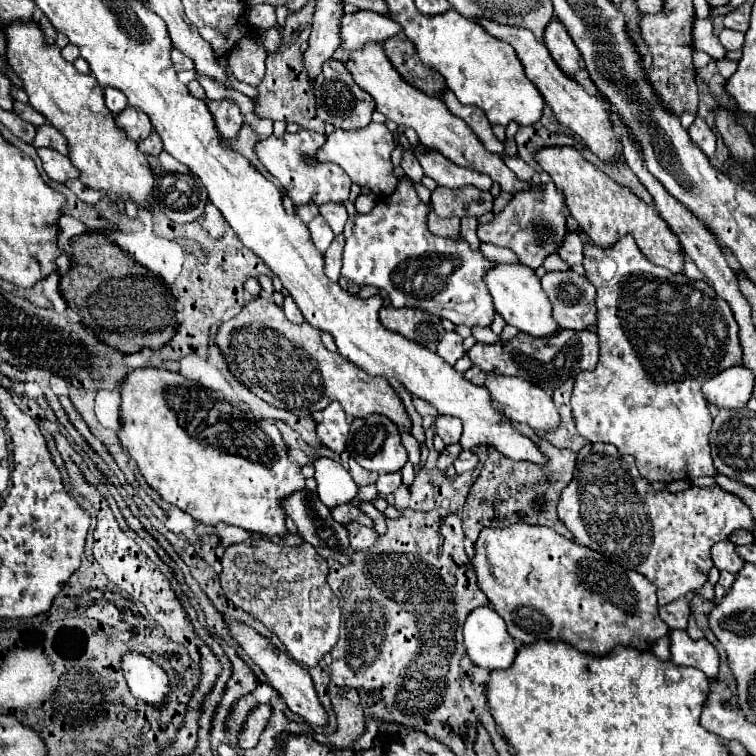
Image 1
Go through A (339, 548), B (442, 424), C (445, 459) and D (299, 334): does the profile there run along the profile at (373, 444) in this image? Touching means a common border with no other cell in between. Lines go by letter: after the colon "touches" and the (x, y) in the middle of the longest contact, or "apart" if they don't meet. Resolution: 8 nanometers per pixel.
A: apart
B: apart
C: apart
D: touches (378, 413)

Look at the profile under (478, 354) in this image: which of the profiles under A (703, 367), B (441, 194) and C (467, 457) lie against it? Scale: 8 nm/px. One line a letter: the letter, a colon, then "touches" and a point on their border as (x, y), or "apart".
A: touches (597, 356)
B: apart
C: apart

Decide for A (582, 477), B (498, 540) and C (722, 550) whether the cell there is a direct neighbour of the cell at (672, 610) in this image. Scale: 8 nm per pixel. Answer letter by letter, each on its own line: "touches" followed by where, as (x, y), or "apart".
A: touches (674, 601)
B: touches (662, 619)
C: apart

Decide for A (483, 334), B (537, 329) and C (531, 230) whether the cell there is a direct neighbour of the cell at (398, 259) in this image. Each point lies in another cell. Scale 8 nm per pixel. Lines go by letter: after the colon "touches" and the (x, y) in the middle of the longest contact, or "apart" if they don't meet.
A: touches (480, 326)
B: touches (487, 286)
C: touches (503, 247)

